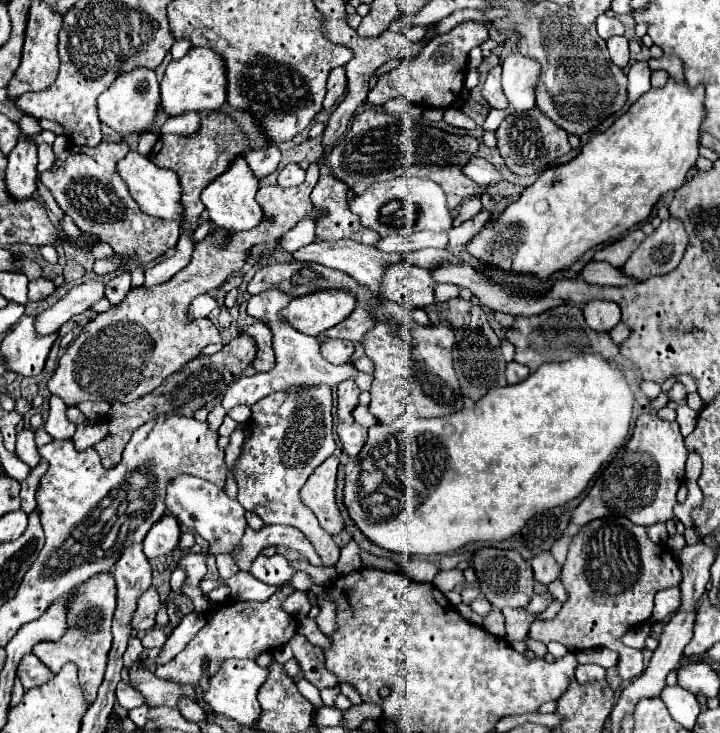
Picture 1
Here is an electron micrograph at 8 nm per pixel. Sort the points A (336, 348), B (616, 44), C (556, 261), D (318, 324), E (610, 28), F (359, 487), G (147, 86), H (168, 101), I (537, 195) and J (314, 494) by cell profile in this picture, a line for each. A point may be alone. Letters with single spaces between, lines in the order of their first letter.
A
B
C I
D
E
F
G
H
J

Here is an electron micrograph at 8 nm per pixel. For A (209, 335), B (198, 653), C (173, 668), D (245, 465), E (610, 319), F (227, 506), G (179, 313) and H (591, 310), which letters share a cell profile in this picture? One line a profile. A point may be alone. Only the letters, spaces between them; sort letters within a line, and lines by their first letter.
A G
B C
D
E H
F

